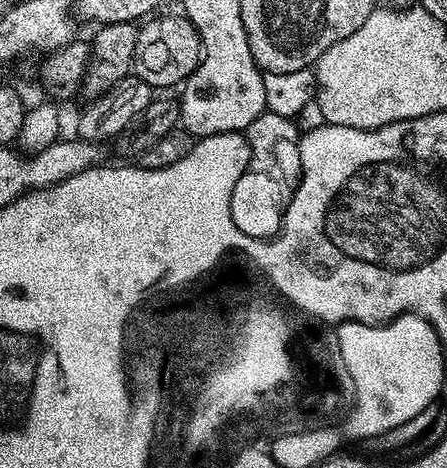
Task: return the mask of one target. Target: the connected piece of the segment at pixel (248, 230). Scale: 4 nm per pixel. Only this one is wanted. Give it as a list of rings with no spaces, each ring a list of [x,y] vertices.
[[[298,159],[298,176],[290,186],[284,186],[264,175],[261,169],[251,161],[242,167],[239,171],[240,178],[234,179],[234,187],[230,187],[230,199],[226,199],[226,215],[230,215],[234,231],[246,239],[246,243],[258,243],[259,245],[272,245],[273,243],[282,243],[282,235],[290,227],[290,207],[294,199],[298,199],[298,190],[302,188],[302,183],[306,183],[306,159]]]

